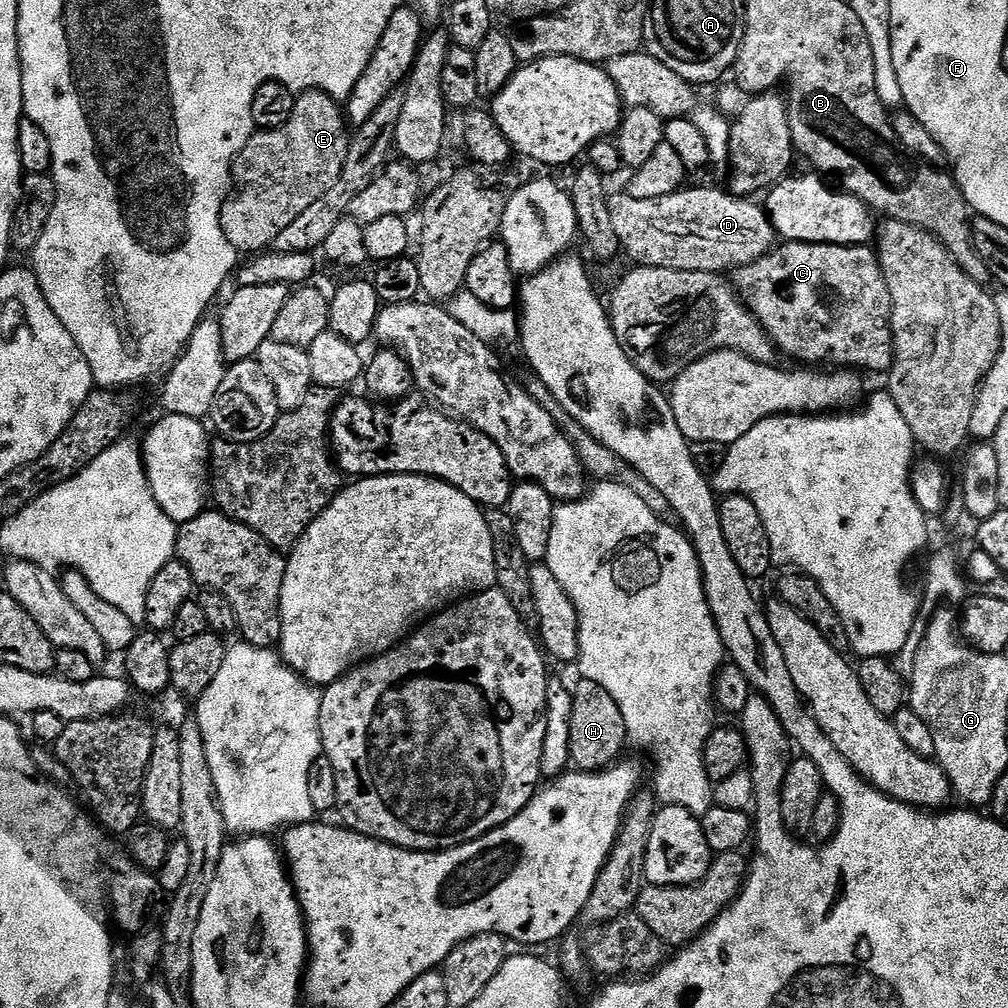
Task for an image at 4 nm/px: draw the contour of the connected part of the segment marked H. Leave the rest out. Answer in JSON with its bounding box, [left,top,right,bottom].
[570,678,629,772]

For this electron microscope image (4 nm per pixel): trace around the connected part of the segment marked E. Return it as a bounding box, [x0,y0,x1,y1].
[220,90,350,254]

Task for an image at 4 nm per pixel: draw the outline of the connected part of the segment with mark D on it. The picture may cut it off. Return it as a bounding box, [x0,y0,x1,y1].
[609,186,778,272]

